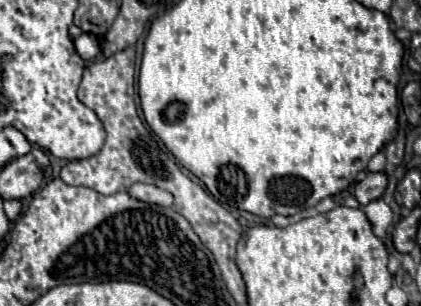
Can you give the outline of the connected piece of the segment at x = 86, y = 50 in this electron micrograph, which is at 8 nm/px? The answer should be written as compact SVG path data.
M81 34L77 40L75 40L75 48L77 48L77 54L83 58L83 60L93 60L101 48L99 48L99 40L91 34Z

